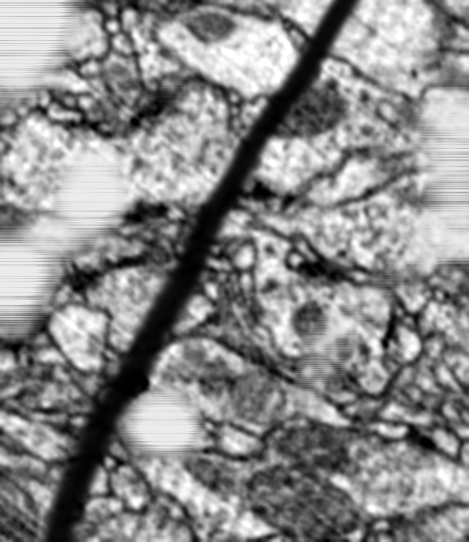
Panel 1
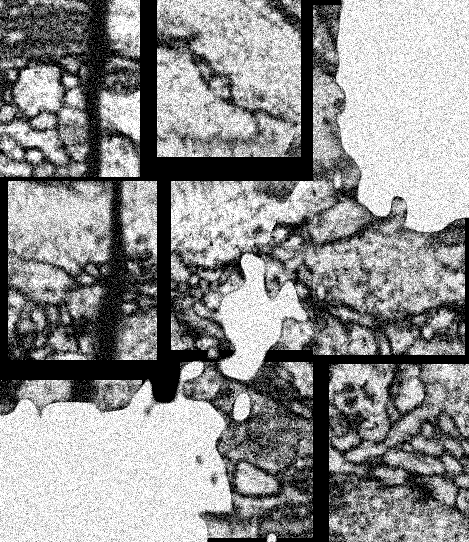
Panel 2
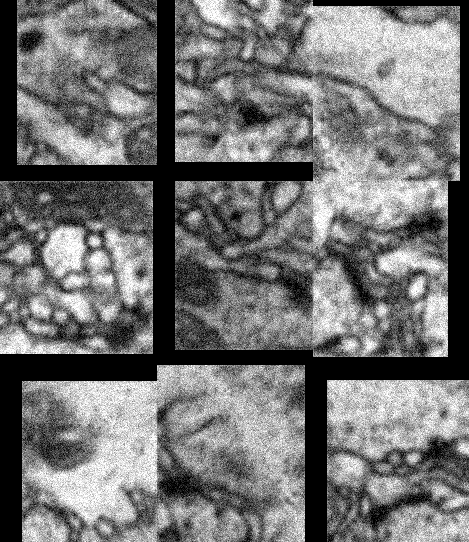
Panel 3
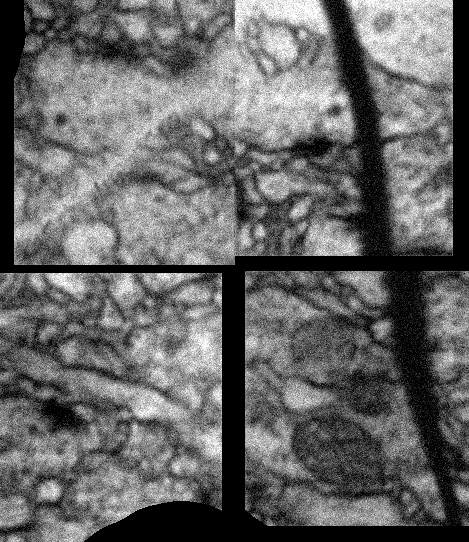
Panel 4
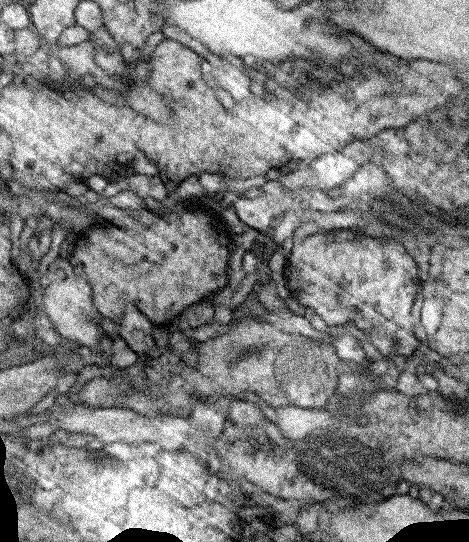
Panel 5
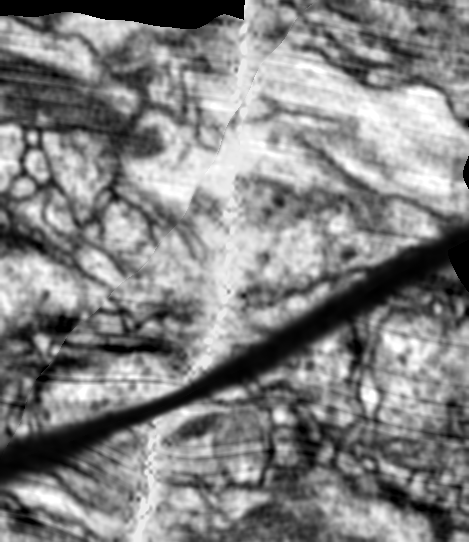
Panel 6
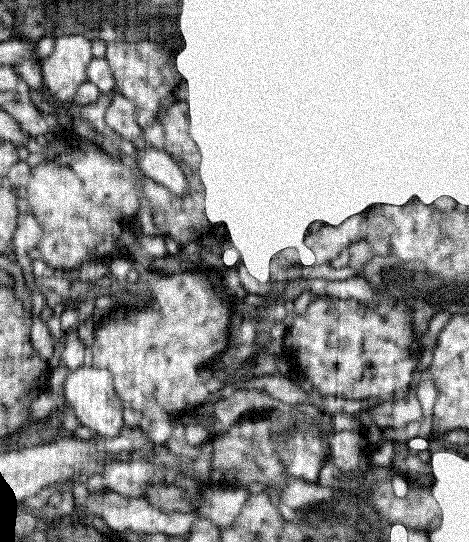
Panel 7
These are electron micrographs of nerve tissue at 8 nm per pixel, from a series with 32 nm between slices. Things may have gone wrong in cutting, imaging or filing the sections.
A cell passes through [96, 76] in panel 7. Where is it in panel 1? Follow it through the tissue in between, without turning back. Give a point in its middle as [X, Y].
[120, 43]

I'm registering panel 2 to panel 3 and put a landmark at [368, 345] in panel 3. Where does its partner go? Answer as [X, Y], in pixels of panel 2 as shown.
[206, 389]

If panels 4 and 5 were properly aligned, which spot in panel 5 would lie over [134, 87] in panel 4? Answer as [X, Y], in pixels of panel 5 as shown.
[88, 119]

